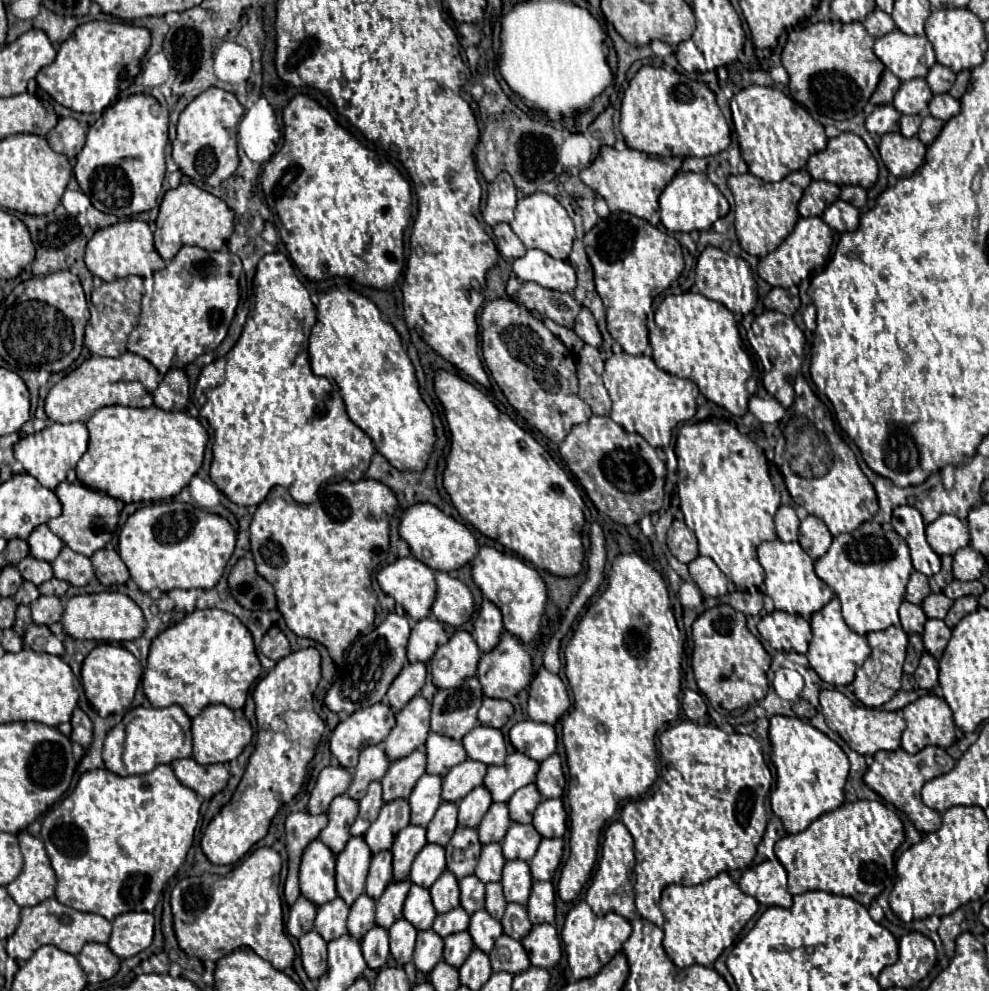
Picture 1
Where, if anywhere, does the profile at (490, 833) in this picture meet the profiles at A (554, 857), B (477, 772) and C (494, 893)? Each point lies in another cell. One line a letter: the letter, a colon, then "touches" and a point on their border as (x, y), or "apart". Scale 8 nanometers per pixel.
A: apart
B: apart
C: apart

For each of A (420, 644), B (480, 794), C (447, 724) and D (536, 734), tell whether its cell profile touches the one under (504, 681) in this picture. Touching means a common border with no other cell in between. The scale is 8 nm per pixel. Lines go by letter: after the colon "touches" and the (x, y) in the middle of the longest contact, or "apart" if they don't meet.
A: apart
B: apart
C: touches (481, 684)
D: apart

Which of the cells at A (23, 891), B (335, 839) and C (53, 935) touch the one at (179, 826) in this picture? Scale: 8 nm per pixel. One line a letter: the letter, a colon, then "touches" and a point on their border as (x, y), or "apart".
A: touches (50, 863)
B: apart
C: touches (82, 911)

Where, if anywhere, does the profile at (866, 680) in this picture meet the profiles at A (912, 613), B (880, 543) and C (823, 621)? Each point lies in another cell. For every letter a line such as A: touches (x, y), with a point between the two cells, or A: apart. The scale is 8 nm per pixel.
A: touches (904, 630)
B: touches (883, 629)
C: touches (865, 659)

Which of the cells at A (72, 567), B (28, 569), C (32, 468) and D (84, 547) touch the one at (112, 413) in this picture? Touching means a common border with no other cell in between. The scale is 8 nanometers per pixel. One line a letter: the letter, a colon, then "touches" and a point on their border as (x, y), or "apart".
A: apart
B: apart
C: touches (87, 445)
D: touches (99, 491)

